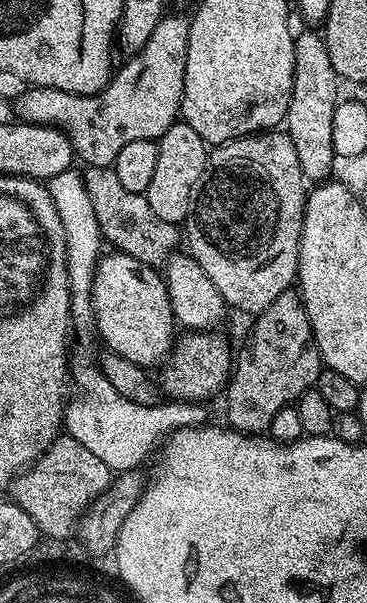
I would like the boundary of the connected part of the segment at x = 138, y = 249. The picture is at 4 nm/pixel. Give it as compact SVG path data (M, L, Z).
M87 166L85 170L84 178L88 197L92 201L92 213L96 213L103 240L115 251L123 251L128 257L136 257L136 261L144 261L150 267L161 268L179 250L179 228L168 221L160 221L152 205L148 205L145 194L124 189L113 167Z

